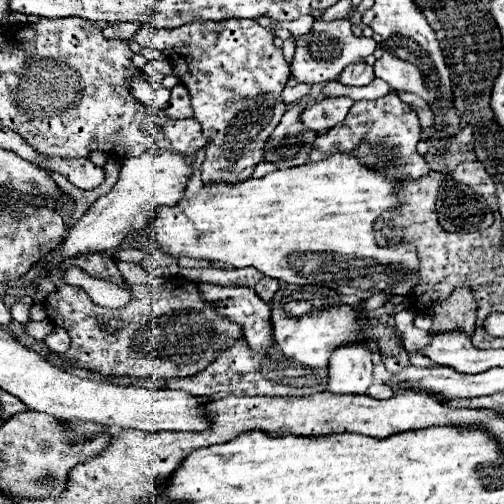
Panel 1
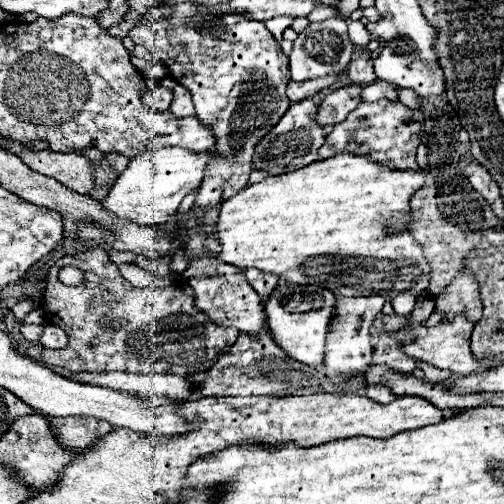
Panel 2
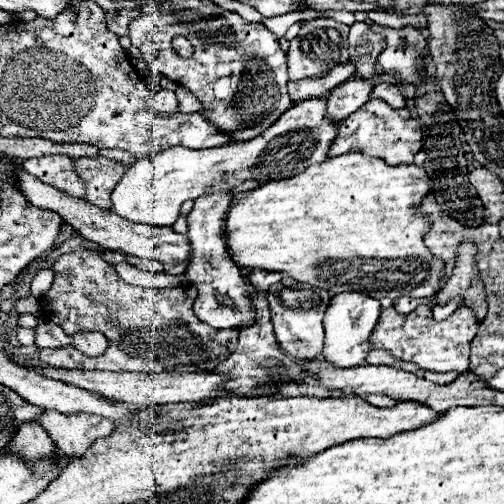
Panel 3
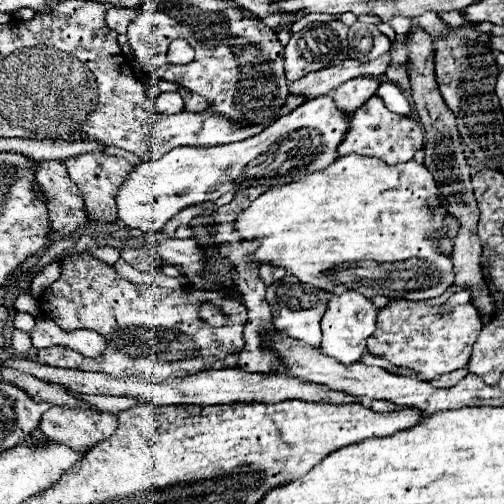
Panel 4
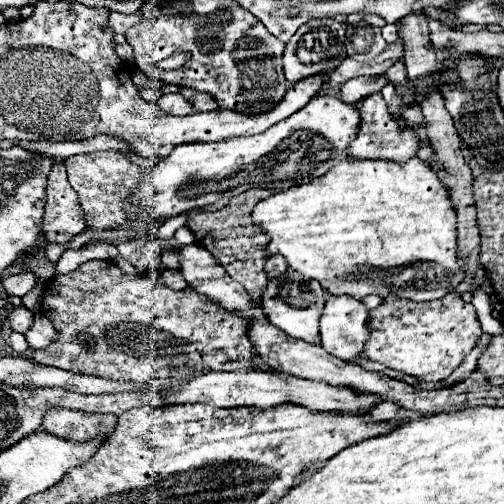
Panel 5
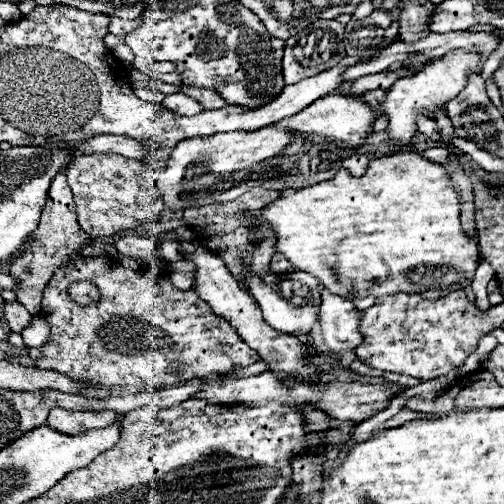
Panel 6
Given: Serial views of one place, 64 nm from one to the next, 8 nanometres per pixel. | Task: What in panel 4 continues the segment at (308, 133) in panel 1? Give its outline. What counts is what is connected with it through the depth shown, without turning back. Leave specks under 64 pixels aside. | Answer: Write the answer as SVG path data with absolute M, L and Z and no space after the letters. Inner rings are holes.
M320 96L306 100L300 104L300 108L294 108L288 112L288 116L280 116L276 122L272 122L264 132L242 140L242 142L232 142L226 146L204 146L204 148L190 148L190 146L178 146L172 148L172 152L164 154L162 158L154 162L142 162L138 164L124 184L120 186L116 194L116 208L120 222L128 224L130 228L140 228L142 232L158 232L162 230L170 218L174 218L182 208L190 204L202 204L206 200L214 200L222 194L222 184L238 184L238 188L228 188L228 190L240 190L250 184L262 184L262 186L278 186L286 184L292 180L298 180L314 170L326 168L332 164L332 160L338 158L336 148L342 142L344 134L348 130L348 118L336 108L330 96Z

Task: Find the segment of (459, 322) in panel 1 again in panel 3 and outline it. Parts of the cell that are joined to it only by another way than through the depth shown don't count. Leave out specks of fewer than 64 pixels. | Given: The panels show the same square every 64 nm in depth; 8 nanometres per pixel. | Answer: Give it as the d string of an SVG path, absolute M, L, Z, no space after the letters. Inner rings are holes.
M462 242L460 250L458 250L458 260L456 260L456 268L454 274L450 276L450 280L446 282L446 286L436 294L436 300L440 306L444 306L448 300L460 296L464 302L464 306L468 306L476 320L480 322L486 316L488 304L486 304L486 296L484 296L484 284L478 276L478 268L476 268L476 246L470 242Z

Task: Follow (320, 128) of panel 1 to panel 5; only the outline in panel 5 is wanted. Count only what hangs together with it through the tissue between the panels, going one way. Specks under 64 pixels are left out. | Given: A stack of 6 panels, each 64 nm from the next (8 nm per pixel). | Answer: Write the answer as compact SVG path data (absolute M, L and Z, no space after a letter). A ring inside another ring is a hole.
M374 76L374 78L352 78L340 86L340 100L344 104L356 104L360 106L364 98L368 98L374 92L380 92L380 88L386 84L386 76Z

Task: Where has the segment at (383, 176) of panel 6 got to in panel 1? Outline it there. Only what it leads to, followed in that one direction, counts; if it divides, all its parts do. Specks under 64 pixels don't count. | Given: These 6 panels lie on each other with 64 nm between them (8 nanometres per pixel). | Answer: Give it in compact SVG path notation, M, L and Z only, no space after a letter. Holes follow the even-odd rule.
M332 154L326 160L274 170L262 178L248 178L236 184L202 184L194 198L182 198L176 206L160 206L156 210L156 218L144 232L172 258L204 258L224 262L232 268L254 266L264 276L284 280L288 284L328 286L340 294L356 294L360 300L368 300L376 292L406 296L418 282L416 252L412 246L378 248L372 236L374 220L384 210L396 208L398 200L394 196L394 188L398 184L400 180L382 176L348 154Z

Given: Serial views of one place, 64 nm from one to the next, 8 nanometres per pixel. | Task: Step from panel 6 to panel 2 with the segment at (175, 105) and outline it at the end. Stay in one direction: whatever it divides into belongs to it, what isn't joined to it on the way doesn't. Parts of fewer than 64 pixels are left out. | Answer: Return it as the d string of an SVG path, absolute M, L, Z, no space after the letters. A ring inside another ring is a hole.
M158 84L156 88L148 88L142 94L142 100L154 108L154 110L168 110L170 102L172 102L172 90L164 88L162 84Z

